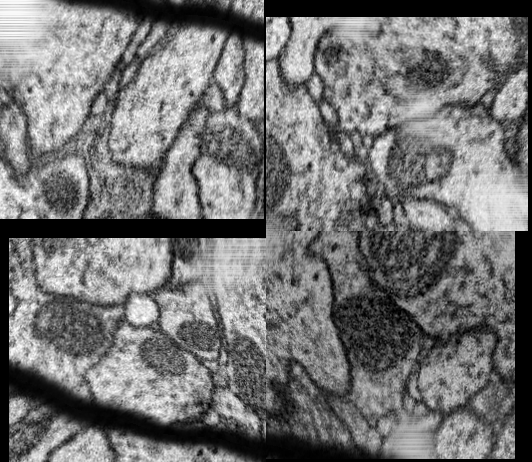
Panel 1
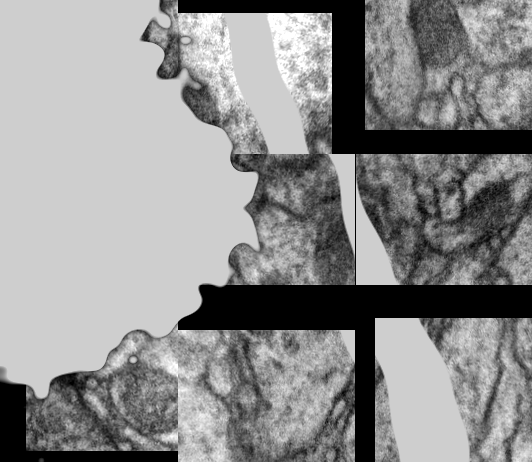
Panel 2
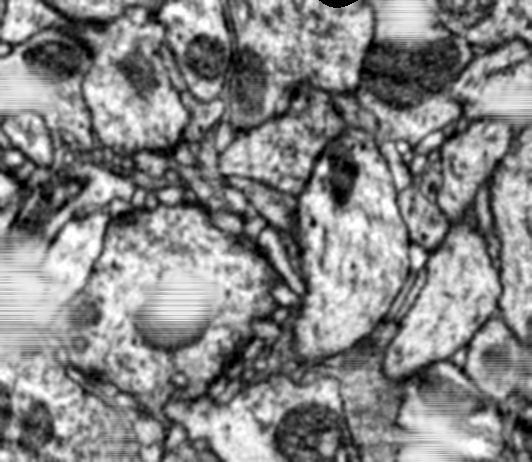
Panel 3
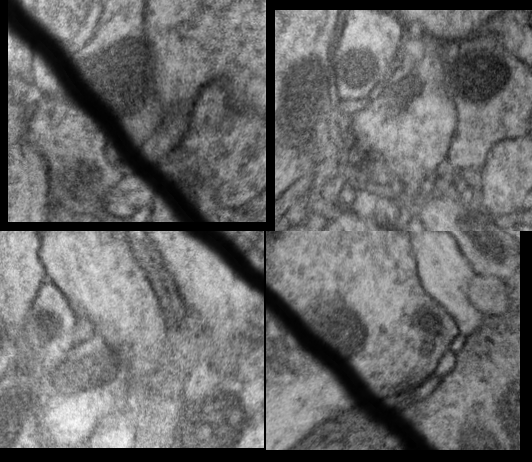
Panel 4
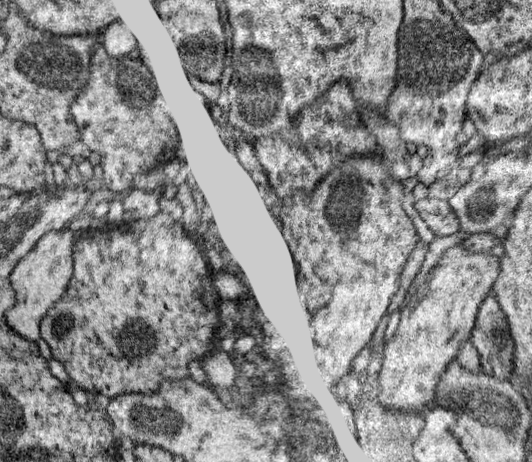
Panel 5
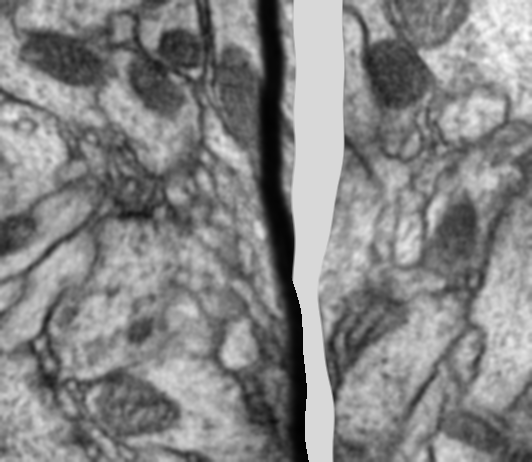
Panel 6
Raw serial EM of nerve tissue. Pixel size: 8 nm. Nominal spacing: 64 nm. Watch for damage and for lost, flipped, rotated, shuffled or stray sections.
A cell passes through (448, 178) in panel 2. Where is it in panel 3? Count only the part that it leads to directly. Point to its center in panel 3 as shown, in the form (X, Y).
(410, 74)

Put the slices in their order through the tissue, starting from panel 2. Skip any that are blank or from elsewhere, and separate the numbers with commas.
2, 6, 1, 5, 4, 3

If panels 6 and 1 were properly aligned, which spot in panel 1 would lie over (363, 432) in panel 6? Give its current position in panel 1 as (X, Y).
(136, 167)

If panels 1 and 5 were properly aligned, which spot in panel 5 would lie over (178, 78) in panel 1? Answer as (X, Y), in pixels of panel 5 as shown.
(436, 338)

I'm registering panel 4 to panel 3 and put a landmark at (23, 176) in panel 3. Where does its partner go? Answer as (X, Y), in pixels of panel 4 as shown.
(515, 219)

